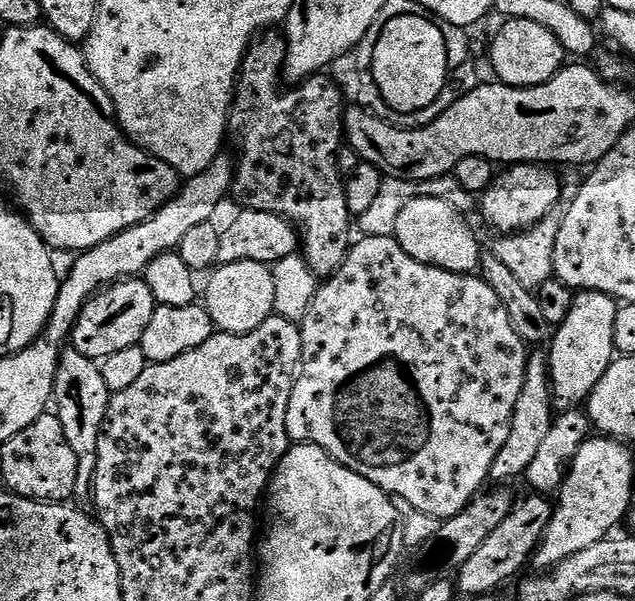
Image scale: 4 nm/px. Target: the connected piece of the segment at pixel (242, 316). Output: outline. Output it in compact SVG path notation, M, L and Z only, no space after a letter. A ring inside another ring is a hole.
M249 260L220 264L208 278L208 285L202 288L202 306L210 314L213 329L235 336L246 334L258 330L275 313L274 274L269 265Z

